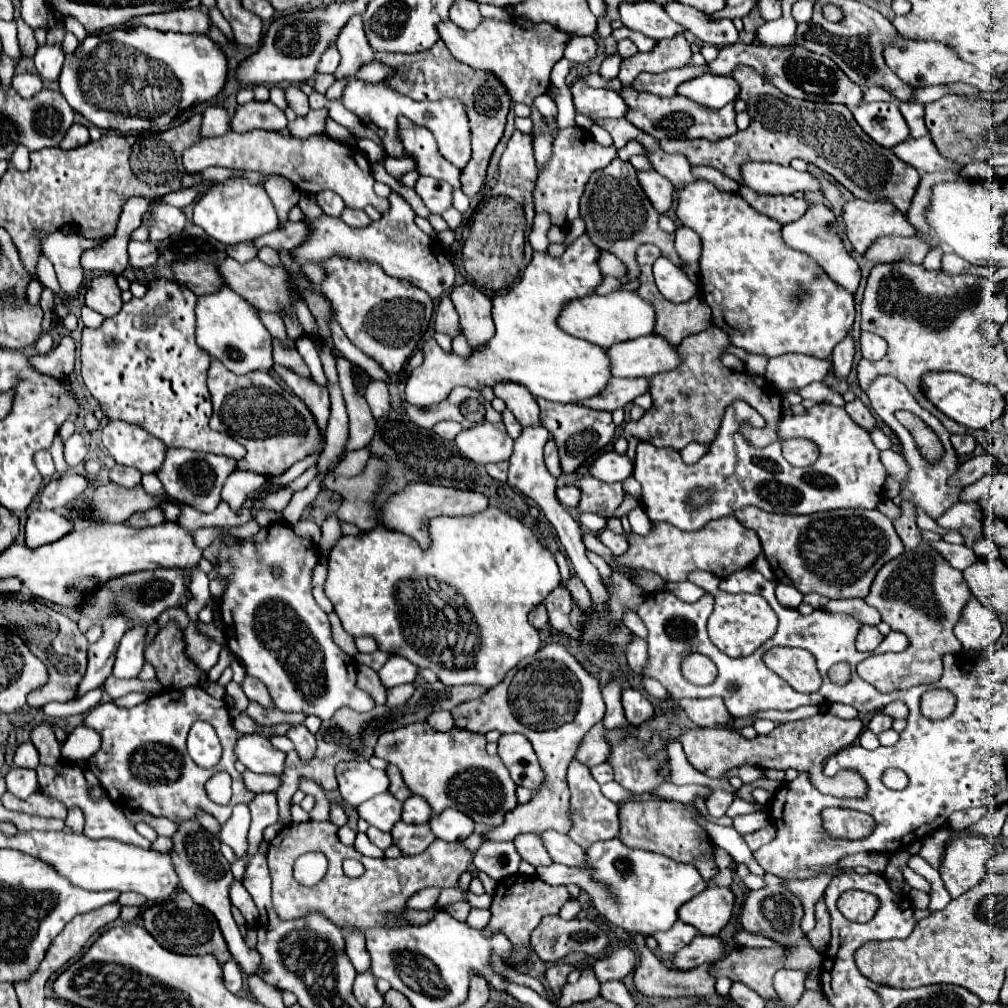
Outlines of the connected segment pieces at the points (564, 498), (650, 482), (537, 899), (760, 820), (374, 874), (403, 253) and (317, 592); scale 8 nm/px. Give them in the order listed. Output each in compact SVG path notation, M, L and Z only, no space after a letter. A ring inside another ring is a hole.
M564 485L556 489L556 497L564 507L578 507L580 501L580 489L576 485Z
M732 403L726 409L722 427L716 441L710 445L710 451L694 465L686 465L678 451L658 449L646 441L638 443L634 477L642 485L642 505L652 523L664 521L682 531L694 531L702 529L710 519L732 515L732 511L746 505L756 505L770 513L808 515L830 509L874 509L880 503L886 481L880 451L874 447L870 433L852 423L844 407L820 403L804 415L784 415L778 423L782 439L802 435L818 445L820 455L810 467L792 467L782 457L780 443L770 443L764 449L750 447L740 433L740 423L744 421L742 415L746 415L753 427L766 426L762 415L758 415L758 411L748 403ZM709 488L712 490L710 503L692 509L688 502L692 491Z
M514 875L510 879L504 879L498 883L496 891L494 891L494 901L492 901L492 919L490 923L484 927L484 935L492 937L496 933L504 933L510 943L512 943L512 951L508 955L508 965L516 967L516 965L524 965L528 963L532 951L530 945L530 935L532 931L540 925L542 917L546 915L558 915L558 911L562 909L562 905L570 899L568 891L564 885L560 887L552 887L546 883L540 883L534 877L524 877L524 875Z
M750 813L750 815L734 817L734 829L736 829L740 835L754 833L754 831L766 827L768 823L770 823L770 819L768 819L766 813Z
M306 821L306 823L290 823L286 825L274 841L270 841L268 865L272 875L272 901L276 913L280 917L296 917L304 915L304 911L320 911L328 915L342 929L360 929L380 927L380 923L388 927L404 927L400 915L406 909L408 897L426 887L456 887L460 875L472 863L472 851L468 851L460 841L446 843L436 839L424 853L420 855L400 855L396 859L372 859L358 853L354 847L344 845L338 839L338 827L328 821ZM308 851L322 851L328 857L328 873L324 879L312 887L304 887L294 883L292 863L296 857ZM346 857L358 857L364 865L364 875L358 879L350 879L342 871L342 861Z
M392 193L388 201L390 201L390 209L382 213L382 219L362 229L352 229L346 223L340 223L338 217L330 217L330 215L322 215L314 221L304 219L312 225L312 233L306 243L302 243L298 249L292 251L292 255L300 263L320 261L334 253L348 255L350 259L376 261L382 265L382 269L388 275L406 279L412 285L424 289L432 299L440 299L440 295L454 285L454 275L456 275L454 265L446 257L444 247L416 227L414 223L416 213L412 211L412 207L408 207L408 203L404 203L404 199L400 199L400 195Z
M322 557L322 559L318 561L318 565L316 565L316 569L314 569L312 585L314 585L314 597L316 597L316 601L318 601L320 607L328 613L328 611L332 611L332 603L330 603L330 599L328 599L326 593L324 593L326 575L328 575L328 561Z

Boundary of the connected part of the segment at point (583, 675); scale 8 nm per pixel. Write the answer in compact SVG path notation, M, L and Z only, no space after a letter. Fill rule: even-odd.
M546 643L528 663L530 665L516 665L502 683L492 687L480 699L460 703L452 709L456 727L476 733L498 729L500 733L522 733L528 737L546 773L546 787L534 793L530 803L510 811L500 827L488 829L488 841L512 841L520 833L544 833L548 829L566 835L572 829L566 769L574 759L582 737L602 721L606 711L598 679L592 677L562 643ZM534 679L546 681L538 683L536 689Z

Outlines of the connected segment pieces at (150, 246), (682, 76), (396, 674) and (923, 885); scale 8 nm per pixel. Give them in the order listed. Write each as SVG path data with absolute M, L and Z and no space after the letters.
M130 241L128 257L130 257L130 267L148 267L148 265L156 265L156 259L160 257L160 253L156 243Z
M686 65L682 69L672 69L672 71L664 71L658 75L652 73L642 73L636 81L634 87L638 91L646 91L646 93L654 93L658 97L674 97L676 89L680 83L690 81L694 77L700 77L704 73L710 73L708 65Z
M392 655L386 665L378 671L378 677L382 681L384 687L394 687L394 685L402 685L402 683L414 683L418 675L418 667L412 665L408 659L400 657L400 655Z
M904 867L904 871L902 871L902 875L904 875L904 881L910 885L910 887L914 887L914 889L920 889L920 891L930 891L930 883L924 879L924 877L920 877L920 875L916 875L912 869L908 869L908 867Z

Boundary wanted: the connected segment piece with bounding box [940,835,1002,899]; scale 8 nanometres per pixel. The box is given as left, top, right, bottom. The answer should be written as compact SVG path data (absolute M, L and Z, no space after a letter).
M968 835L962 839L954 839L944 853L940 875L948 893L956 899L964 891L972 889L984 877L984 863L1002 851L1002 847L994 847L986 837Z

